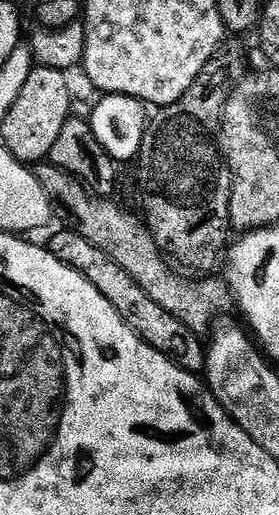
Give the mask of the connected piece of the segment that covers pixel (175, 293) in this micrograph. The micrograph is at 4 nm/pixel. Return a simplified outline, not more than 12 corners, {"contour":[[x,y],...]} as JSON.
{"contour":[[51,163],[34,169],[82,239],[197,331],[230,305],[223,280],[179,281],[143,220]]}

